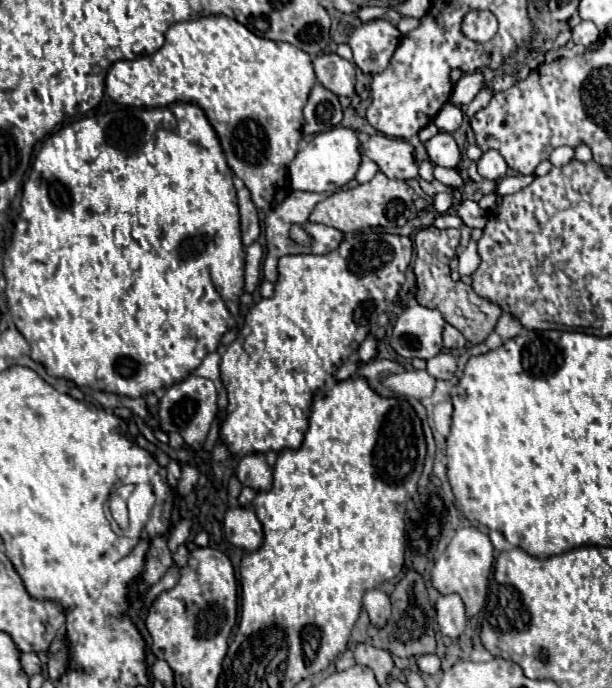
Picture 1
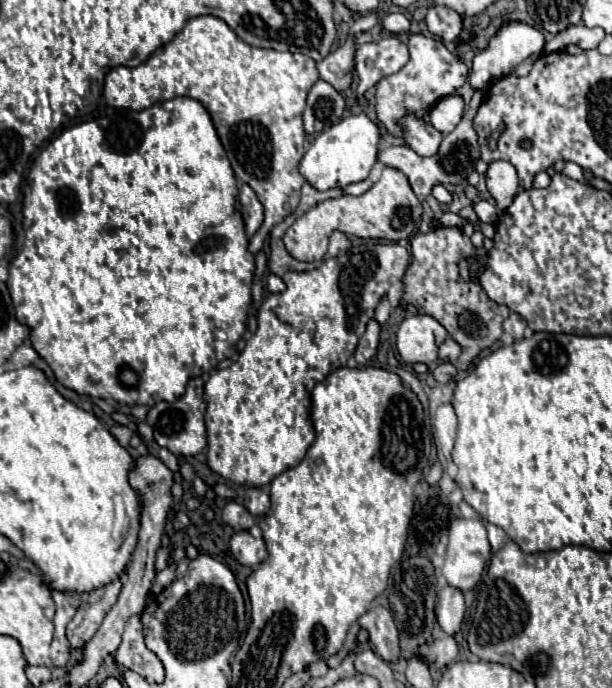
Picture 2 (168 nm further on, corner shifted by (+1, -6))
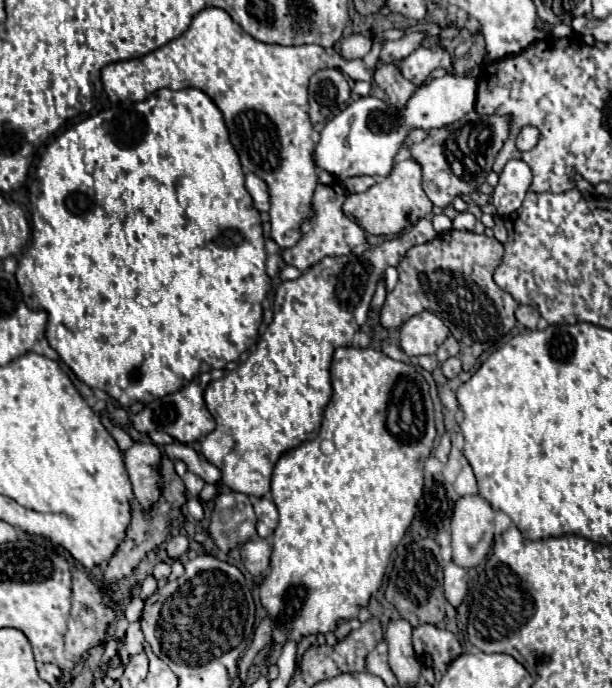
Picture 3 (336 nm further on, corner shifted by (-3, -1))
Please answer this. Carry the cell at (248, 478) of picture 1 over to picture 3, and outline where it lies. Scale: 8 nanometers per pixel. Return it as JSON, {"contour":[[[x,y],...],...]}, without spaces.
{"contour":[[[256,498],[254,500],[254,512],[258,516],[260,538],[268,540],[274,534],[274,528],[278,526],[278,510],[270,498]]]}

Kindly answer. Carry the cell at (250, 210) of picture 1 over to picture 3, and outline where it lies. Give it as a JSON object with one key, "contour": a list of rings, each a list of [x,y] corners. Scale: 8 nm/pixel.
{"contour":[[[250,172],[250,174],[246,174],[246,188],[248,188],[248,192],[250,192],[252,200],[254,200],[254,206],[260,212],[268,212],[270,198],[268,198],[268,186],[266,186],[266,182]]]}

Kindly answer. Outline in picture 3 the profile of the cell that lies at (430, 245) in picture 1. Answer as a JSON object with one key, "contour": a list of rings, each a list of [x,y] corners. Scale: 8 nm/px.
{"contour":[[[460,230],[442,232],[436,240],[410,248],[398,266],[400,280],[380,308],[380,326],[398,330],[406,318],[422,310],[434,312],[460,342],[462,370],[468,372],[480,354],[496,346],[516,324],[514,312],[520,304],[492,280],[502,256],[502,244],[496,238]]]}

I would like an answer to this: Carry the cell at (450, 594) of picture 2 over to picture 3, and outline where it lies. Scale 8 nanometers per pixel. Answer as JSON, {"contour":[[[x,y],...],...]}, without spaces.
{"contour":[[[448,562],[444,566],[444,592],[448,602],[456,608],[460,606],[460,602],[464,600],[466,592],[468,592],[468,584],[466,584],[466,570],[454,562]]]}

